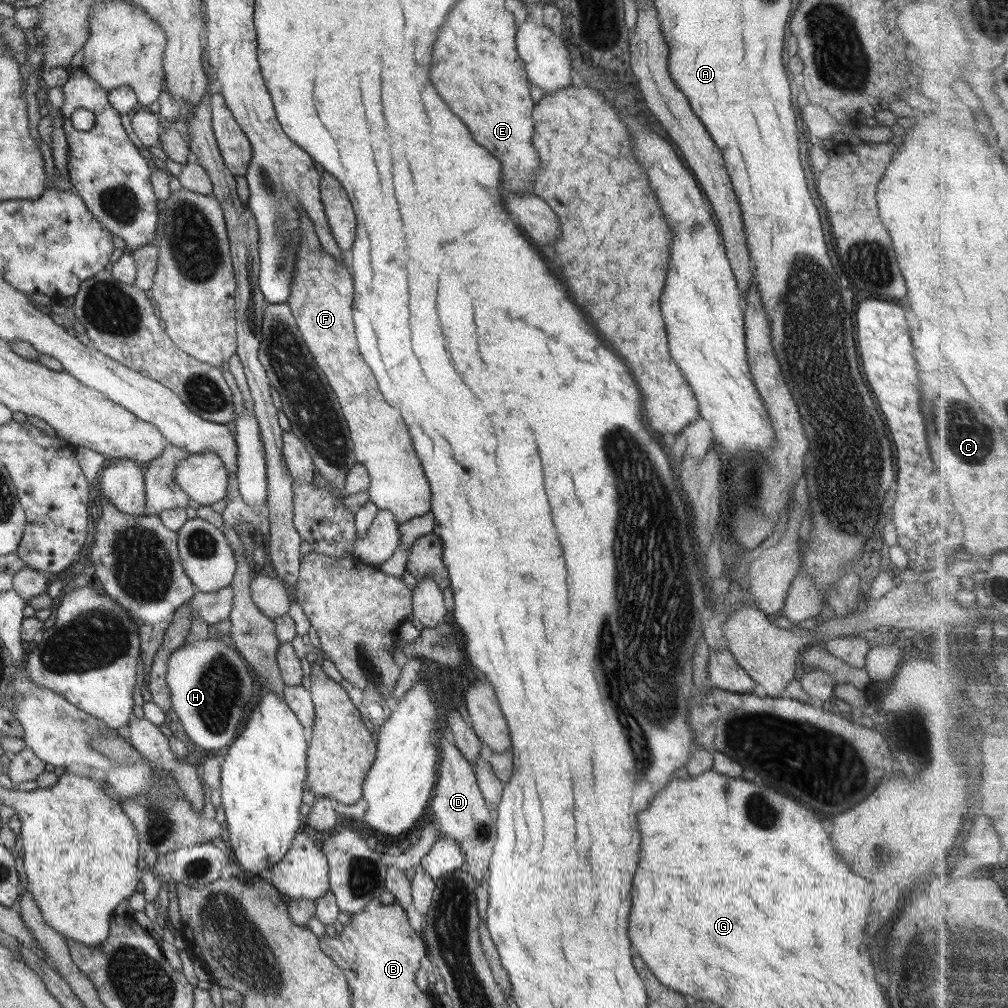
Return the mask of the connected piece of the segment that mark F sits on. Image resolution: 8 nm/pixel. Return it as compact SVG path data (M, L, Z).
M303 210L300 212L299 228L302 236L296 254L296 267L291 279L290 293L285 303L295 319L304 345L322 370L327 384L335 392L340 412L343 412L343 420L347 422L355 460L368 472L369 489L366 491L368 502L373 503L378 510L387 510L398 525L411 518L425 515L430 511L429 484L423 477L419 459L413 452L406 426L400 412L385 402L383 395L378 391L371 369L358 351L352 321L354 290L351 273L343 263L338 264L322 249L313 225Z

